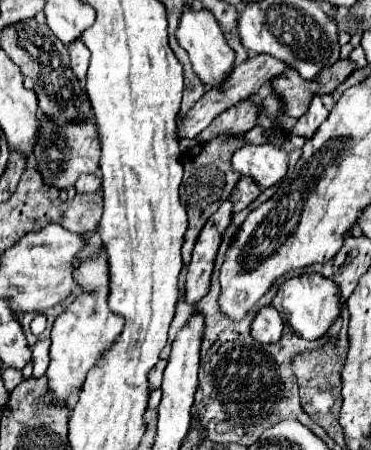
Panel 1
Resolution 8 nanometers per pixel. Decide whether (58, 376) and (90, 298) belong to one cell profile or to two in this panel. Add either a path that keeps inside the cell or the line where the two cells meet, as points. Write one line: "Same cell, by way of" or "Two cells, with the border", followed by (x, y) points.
Same cell, by way of (75, 337)

